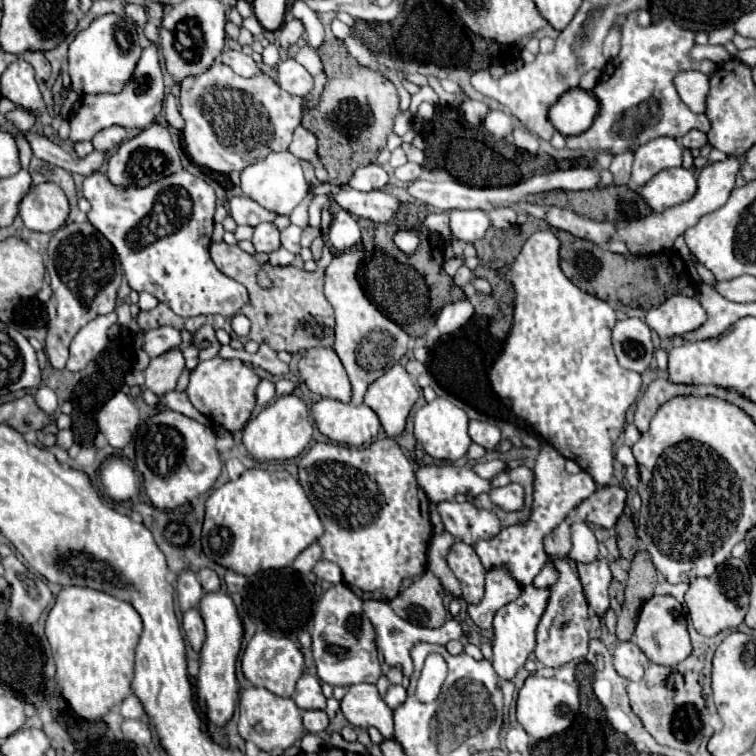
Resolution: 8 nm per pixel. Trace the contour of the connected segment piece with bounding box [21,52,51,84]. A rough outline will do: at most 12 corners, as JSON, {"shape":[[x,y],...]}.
{"shape":[[23,52],[21,58],[35,68],[35,80],[45,84],[51,64],[43,52]]}

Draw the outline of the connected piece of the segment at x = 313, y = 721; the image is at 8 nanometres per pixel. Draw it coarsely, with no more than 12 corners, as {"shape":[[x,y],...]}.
{"shape":[[305,710],[303,726],[319,734],[329,726],[323,710]]}

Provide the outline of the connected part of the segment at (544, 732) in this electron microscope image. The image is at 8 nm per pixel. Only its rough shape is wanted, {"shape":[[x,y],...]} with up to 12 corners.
{"shape":[[529,676],[517,722],[537,740],[571,726],[579,690]]}

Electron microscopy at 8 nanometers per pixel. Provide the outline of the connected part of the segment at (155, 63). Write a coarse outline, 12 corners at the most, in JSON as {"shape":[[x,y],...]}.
{"shape":[[159,44],[119,94],[89,94],[69,118],[71,140],[107,126],[143,130],[163,108]]}

